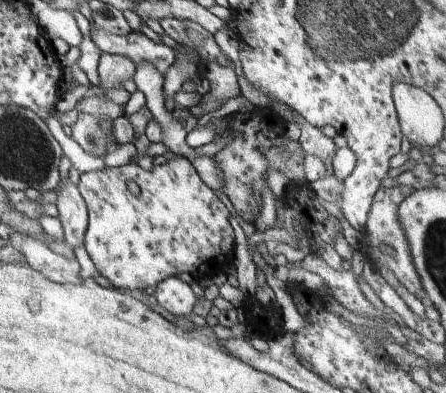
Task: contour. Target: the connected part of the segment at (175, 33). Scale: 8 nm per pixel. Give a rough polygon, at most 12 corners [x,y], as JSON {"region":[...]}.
{"region":[[160,18],[165,33],[196,49],[202,64],[229,65],[215,34],[199,23]]}

